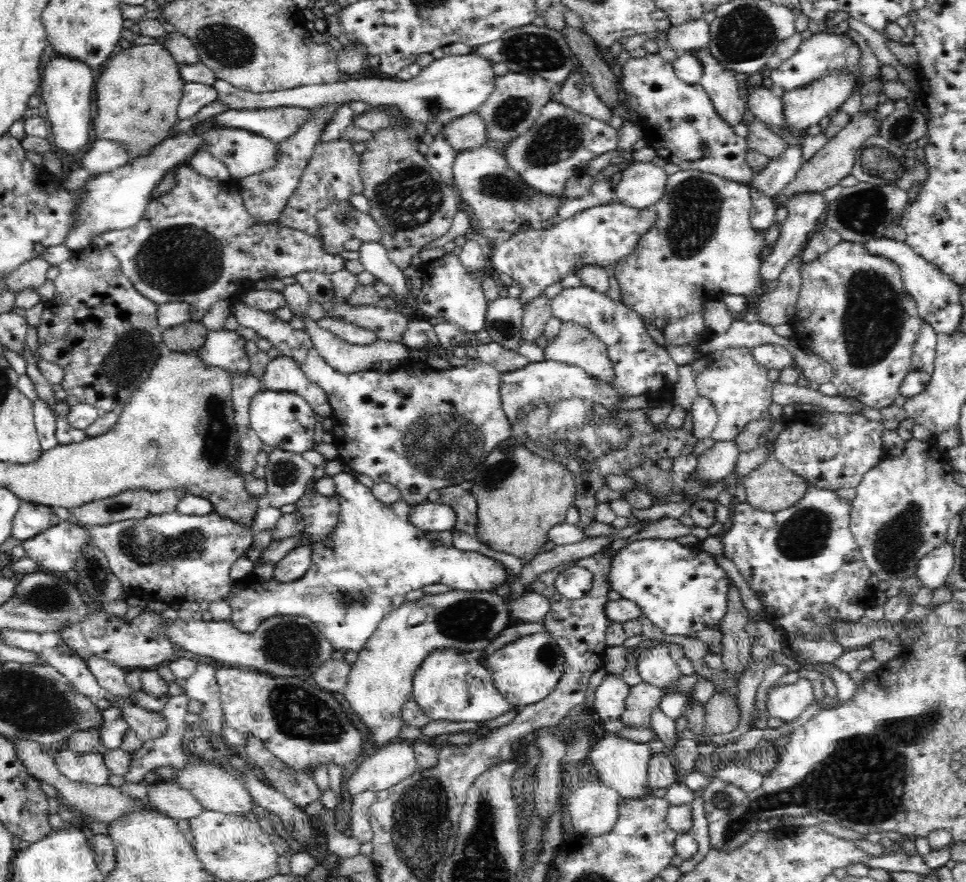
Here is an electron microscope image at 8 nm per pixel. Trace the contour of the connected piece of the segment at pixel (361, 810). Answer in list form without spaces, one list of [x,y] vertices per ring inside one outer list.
[[[364,791],[358,795],[352,795],[350,808],[350,834],[352,841],[361,843],[371,842],[373,832],[370,823],[370,807],[376,802],[377,792]]]

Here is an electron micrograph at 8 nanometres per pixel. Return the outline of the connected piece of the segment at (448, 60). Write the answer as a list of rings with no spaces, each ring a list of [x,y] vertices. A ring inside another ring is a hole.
[[[470,52],[464,55],[444,55],[440,59],[434,59],[432,64],[423,67],[415,78],[406,81],[396,81],[388,77],[358,78],[358,80],[348,79],[346,82],[335,81],[275,92],[252,93],[236,88],[226,80],[218,78],[214,88],[218,94],[216,101],[226,105],[228,110],[274,110],[274,108],[286,106],[316,109],[335,103],[345,105],[353,101],[362,101],[370,108],[386,109],[387,106],[393,105],[400,110],[404,118],[418,124],[427,125],[431,122],[438,122],[448,125],[452,120],[476,113],[495,90],[495,78],[492,61]]]

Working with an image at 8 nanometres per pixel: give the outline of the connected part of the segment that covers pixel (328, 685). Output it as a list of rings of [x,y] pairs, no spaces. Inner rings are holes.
[[[331,658],[316,668],[310,680],[315,686],[326,692],[341,693],[348,684],[351,666],[352,664],[346,663],[343,659]]]

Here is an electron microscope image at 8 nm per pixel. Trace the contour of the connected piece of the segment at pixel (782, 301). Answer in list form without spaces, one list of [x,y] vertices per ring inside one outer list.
[[[803,246],[783,268],[778,278],[778,288],[762,295],[760,300],[756,301],[756,306],[751,309],[758,314],[760,322],[774,327],[790,322],[794,316],[801,282],[799,265],[804,262],[802,250]]]

